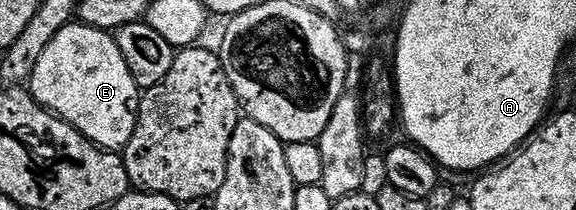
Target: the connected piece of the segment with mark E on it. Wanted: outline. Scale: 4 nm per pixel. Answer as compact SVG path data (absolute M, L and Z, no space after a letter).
M69 23L45 47L28 80L28 92L55 117L75 126L103 151L122 151L138 126L140 86L117 40L107 30Z

